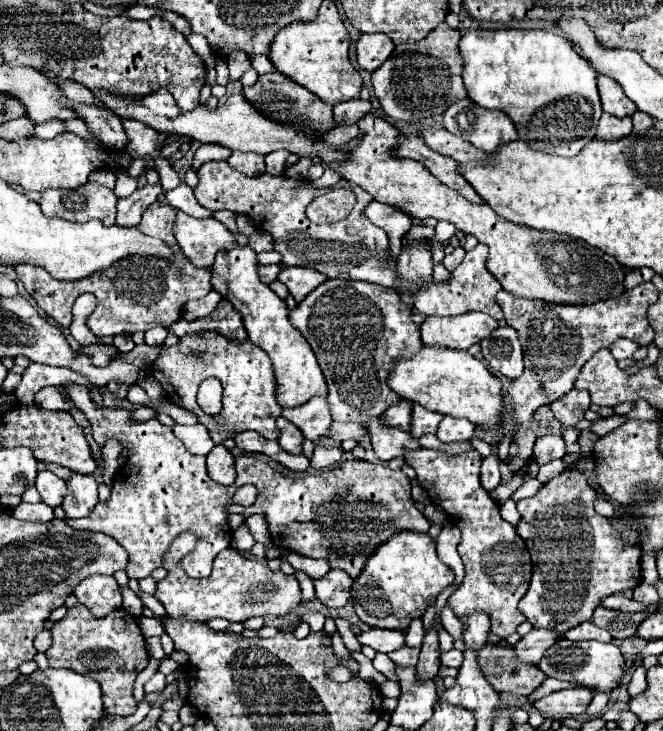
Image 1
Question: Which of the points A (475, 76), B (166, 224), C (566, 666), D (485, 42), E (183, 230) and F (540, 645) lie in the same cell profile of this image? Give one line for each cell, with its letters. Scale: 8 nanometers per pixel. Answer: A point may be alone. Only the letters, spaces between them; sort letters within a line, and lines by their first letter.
A D
B
C
E
F

